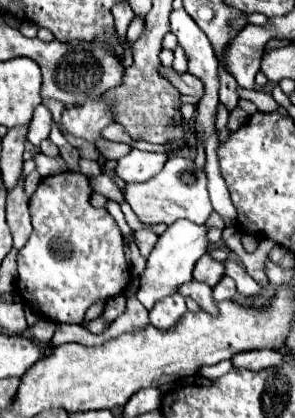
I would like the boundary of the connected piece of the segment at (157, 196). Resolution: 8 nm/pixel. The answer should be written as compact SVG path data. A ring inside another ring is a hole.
M170 157L164 169L144 183L126 183L124 199L146 225L166 223L172 225L178 219L188 219L196 225L204 225L212 213L212 203L206 191L206 173L198 171L196 165L184 157Z

